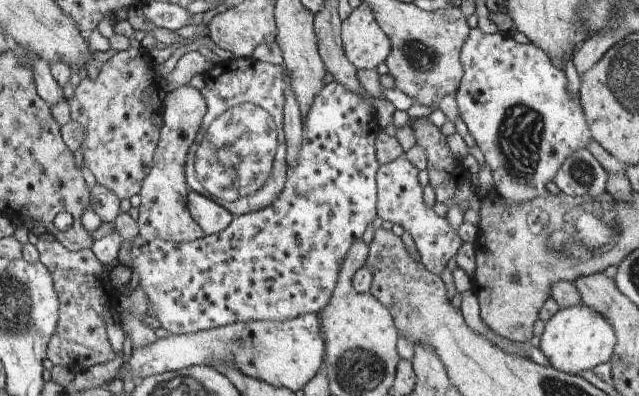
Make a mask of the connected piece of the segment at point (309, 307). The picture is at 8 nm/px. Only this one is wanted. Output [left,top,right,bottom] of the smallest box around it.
[131,80,380,335]

